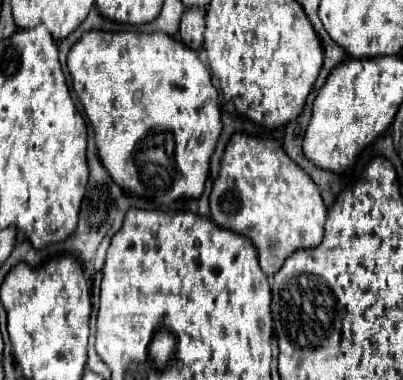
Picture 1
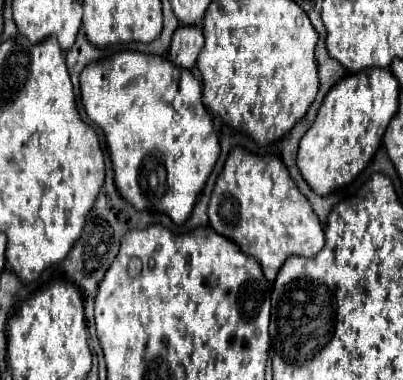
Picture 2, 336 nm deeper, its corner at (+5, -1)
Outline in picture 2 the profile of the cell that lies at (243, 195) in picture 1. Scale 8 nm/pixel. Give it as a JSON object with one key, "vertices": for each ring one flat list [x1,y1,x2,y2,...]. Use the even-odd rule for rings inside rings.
{"vertices":[[236,146,220,172,210,204,210,226,236,242,244,254,262,264,268,282,274,282,280,266,292,254,316,256,324,246,324,230,310,202,290,178,282,160,274,154,258,156]]}

